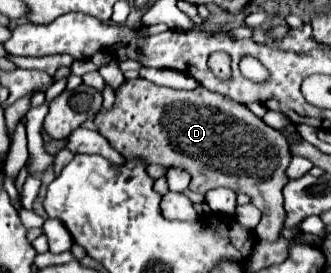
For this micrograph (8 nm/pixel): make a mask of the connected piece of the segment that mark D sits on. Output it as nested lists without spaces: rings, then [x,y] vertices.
[[[136,78],[136,80],[126,80],[116,88],[116,102],[112,110],[98,112],[94,124],[98,132],[110,142],[110,146],[118,150],[126,160],[136,158],[166,168],[186,168],[188,174],[192,176],[192,192],[204,194],[212,188],[226,186],[236,194],[250,196],[250,202],[258,210],[262,210],[262,220],[256,226],[258,238],[270,242],[278,240],[284,222],[282,188],[288,184],[284,170],[292,156],[284,136],[278,130],[264,124],[244,104],[238,104],[228,96],[218,96],[216,92],[208,92],[202,86],[198,86],[196,90],[176,90],[176,88],[158,86],[144,78]]]

